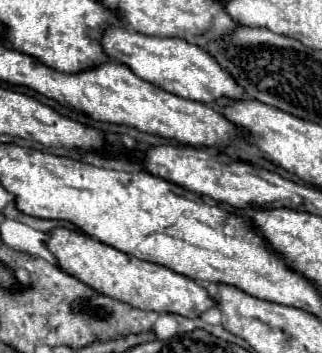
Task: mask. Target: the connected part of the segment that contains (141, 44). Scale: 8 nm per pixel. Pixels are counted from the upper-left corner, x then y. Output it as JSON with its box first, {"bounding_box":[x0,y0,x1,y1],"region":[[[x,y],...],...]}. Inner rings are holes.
{"bounding_box":[103,25,247,105],"region":[[[113,25],[105,31],[103,47],[111,59],[127,65],[141,79],[145,79],[173,95],[179,95],[183,99],[199,101],[205,105],[215,105],[219,99],[239,101],[239,99],[247,97],[247,93],[243,93],[243,89],[239,89],[239,85],[235,85],[235,79],[231,77],[231,73],[223,73],[223,69],[219,69],[219,63],[215,61],[215,57],[211,57],[211,53],[207,53],[205,49],[191,45],[183,39],[149,37],[149,35],[141,35],[137,31]]]}

